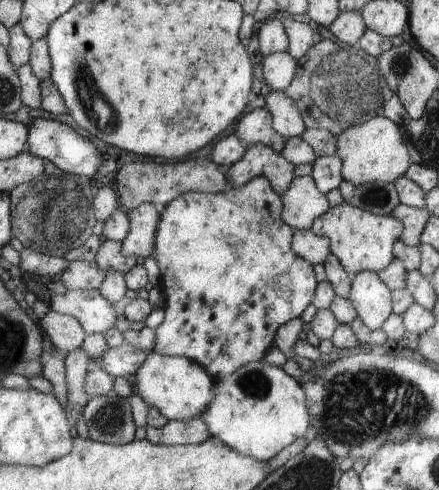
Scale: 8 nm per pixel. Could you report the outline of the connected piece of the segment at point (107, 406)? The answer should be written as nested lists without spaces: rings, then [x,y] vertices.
[[[113,390],[104,396],[95,396],[91,398],[83,408],[83,416],[88,429],[88,436],[101,443],[110,443],[113,445],[123,445],[134,440],[136,424],[132,420],[130,404],[128,397],[120,397]]]

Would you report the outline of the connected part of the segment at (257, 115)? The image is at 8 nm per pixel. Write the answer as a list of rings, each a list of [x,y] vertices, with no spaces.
[[[265,107],[244,114],[236,122],[234,134],[248,147],[260,143],[281,152],[287,144],[287,138],[274,129],[272,115]]]

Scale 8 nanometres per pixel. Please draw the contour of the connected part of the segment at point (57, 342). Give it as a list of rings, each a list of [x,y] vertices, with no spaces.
[[[52,310],[40,319],[40,328],[50,344],[60,350],[79,349],[85,341],[86,332],[79,319]]]

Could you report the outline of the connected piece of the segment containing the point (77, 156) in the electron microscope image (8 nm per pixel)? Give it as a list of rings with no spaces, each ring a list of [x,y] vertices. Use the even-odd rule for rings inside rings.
[[[34,119],[29,125],[28,146],[31,146],[30,153],[47,158],[55,164],[57,172],[68,173],[76,176],[94,176],[102,164],[102,156],[98,148],[86,140],[86,137],[80,138],[70,126],[60,124],[59,121]]]

